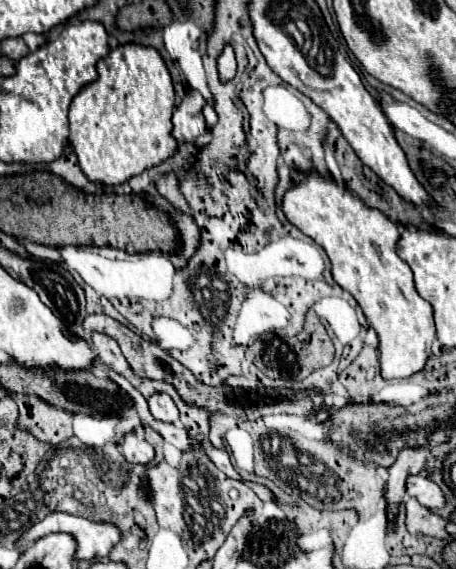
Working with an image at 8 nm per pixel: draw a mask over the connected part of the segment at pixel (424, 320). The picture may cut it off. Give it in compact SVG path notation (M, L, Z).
M309 169L301 175L299 183L291 183L281 199L281 209L285 217L309 235L317 245L321 245L331 261L333 279L347 289L357 303L361 305L367 323L379 335L379 359L381 359L381 373L385 379L393 377L409 377L415 371L421 371L427 357L437 349L435 337L435 323L433 323L433 309L431 305L415 291L413 285L413 271L411 267L399 259L395 251L395 241L399 235L397 225L383 215L379 209L369 207L361 197L357 197L349 187L339 185L333 177L323 177L317 169Z

